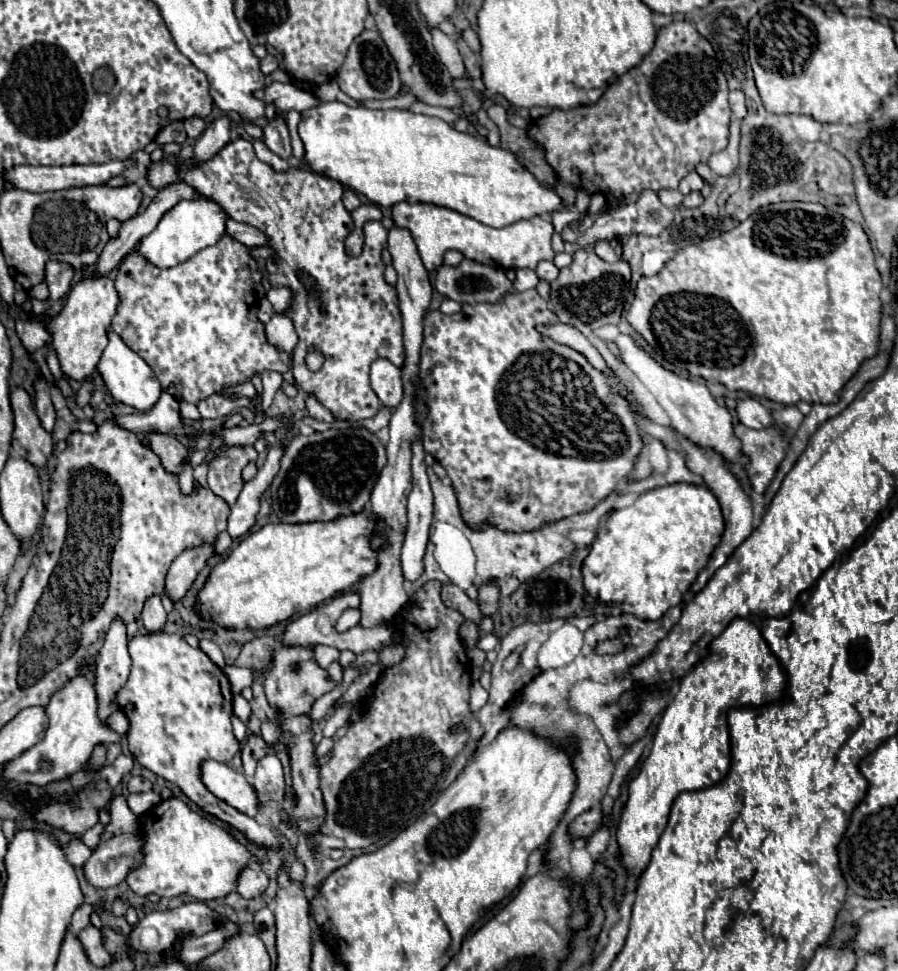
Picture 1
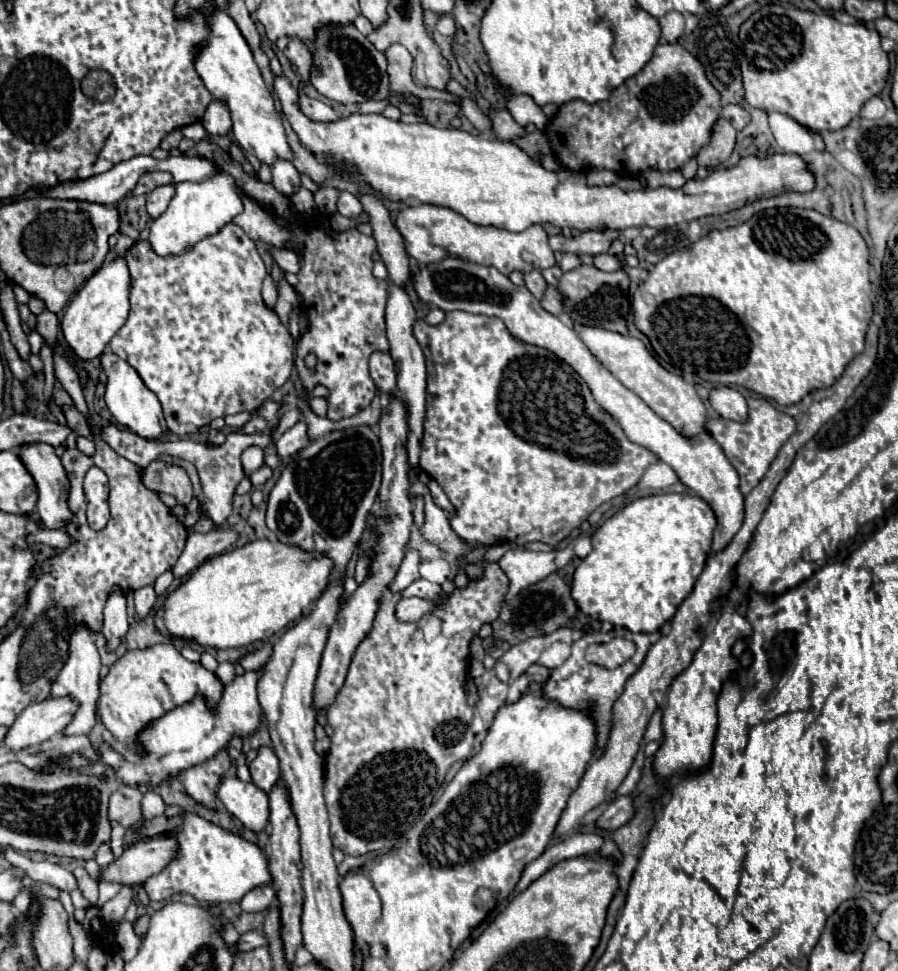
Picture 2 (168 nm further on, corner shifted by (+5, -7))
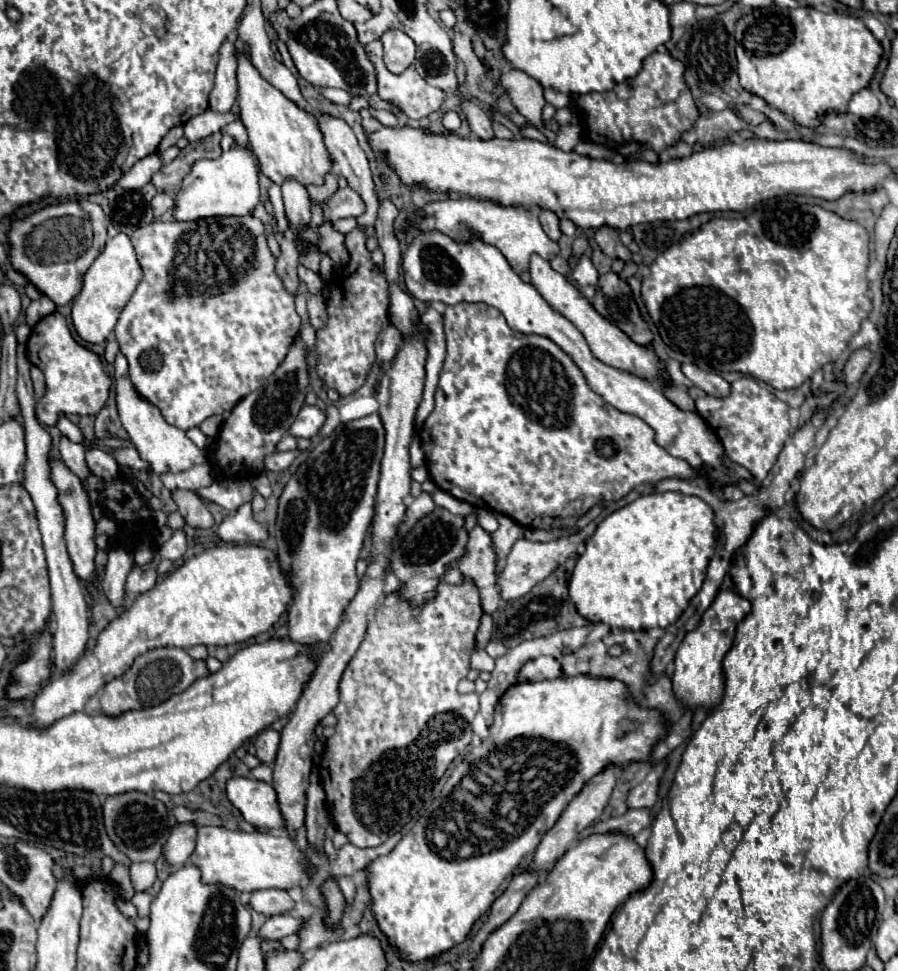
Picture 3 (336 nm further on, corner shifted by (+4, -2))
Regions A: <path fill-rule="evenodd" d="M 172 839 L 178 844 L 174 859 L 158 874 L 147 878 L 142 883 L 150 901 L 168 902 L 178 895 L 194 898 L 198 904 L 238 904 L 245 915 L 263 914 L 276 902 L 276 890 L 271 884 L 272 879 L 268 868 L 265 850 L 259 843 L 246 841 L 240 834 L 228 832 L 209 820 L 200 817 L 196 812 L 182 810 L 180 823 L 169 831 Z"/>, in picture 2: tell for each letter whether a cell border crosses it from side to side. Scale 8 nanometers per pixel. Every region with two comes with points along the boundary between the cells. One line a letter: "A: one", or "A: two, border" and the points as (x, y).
A: two, border (270, 883), (260, 884), (251, 888), (240, 899), (238, 904)

